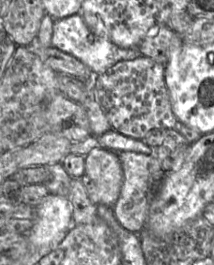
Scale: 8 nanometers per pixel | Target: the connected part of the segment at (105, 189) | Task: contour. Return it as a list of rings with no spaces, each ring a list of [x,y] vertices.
[[[105,148],[92,149],[85,156],[85,174],[94,181],[98,189],[97,205],[113,207],[119,198],[123,184],[123,170],[117,153]]]

